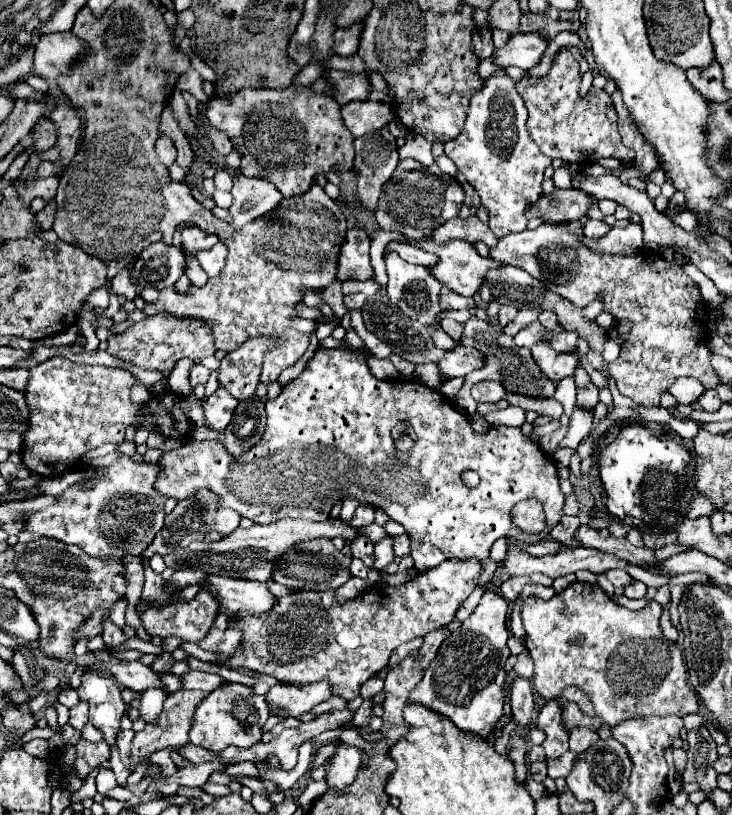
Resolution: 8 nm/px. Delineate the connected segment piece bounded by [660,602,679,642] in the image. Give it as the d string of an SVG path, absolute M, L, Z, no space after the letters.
M669 602L665 607L663 607L663 613L660 618L660 626L664 636L666 636L668 640L676 642L679 638L679 629L673 626L670 621L670 613L669 613L670 606L671 602Z

